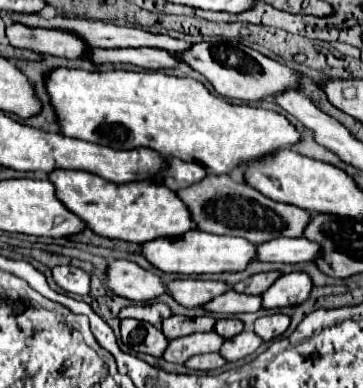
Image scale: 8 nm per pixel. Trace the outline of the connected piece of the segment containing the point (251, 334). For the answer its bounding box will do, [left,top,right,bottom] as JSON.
[219,331,263,361]

